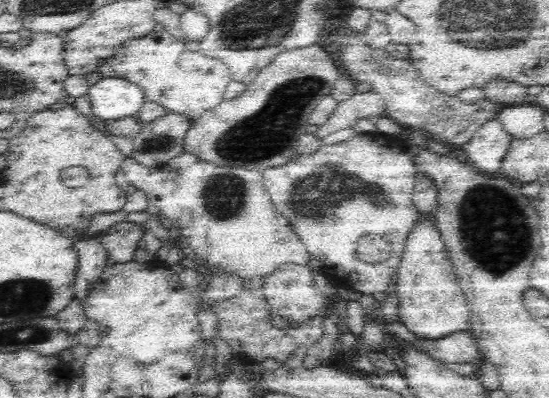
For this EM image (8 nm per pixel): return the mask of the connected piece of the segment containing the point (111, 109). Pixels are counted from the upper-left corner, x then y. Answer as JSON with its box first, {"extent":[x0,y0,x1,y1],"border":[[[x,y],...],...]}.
{"extent":[87,77,145,123],"border":[[[105,77],[87,88],[95,116],[106,123],[135,116],[145,102],[143,90],[121,77]]]}

